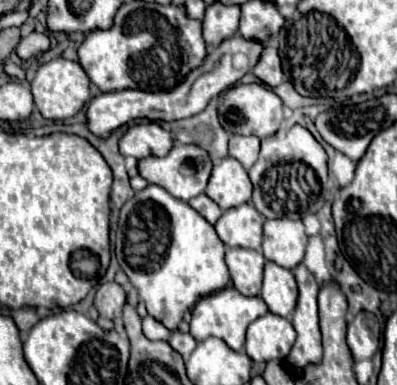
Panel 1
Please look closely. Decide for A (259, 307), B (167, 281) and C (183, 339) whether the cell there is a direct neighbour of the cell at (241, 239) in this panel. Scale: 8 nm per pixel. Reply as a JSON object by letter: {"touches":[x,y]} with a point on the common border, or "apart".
{"A":"apart","B":{"touches":[219,236]},"C":"apart"}

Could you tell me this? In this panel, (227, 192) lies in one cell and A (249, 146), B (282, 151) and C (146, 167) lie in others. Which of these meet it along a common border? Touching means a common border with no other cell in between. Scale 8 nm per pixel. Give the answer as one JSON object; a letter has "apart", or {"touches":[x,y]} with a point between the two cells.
{"A":{"touches":[239,162]},"B":{"touches":[252,185]},"C":{"touches":[209,178]}}

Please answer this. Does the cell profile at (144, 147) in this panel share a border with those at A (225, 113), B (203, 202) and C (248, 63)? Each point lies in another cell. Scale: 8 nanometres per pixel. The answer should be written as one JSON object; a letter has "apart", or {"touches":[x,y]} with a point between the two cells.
{"A":"apart","B":"apart","C":{"touches":[143,120]}}

